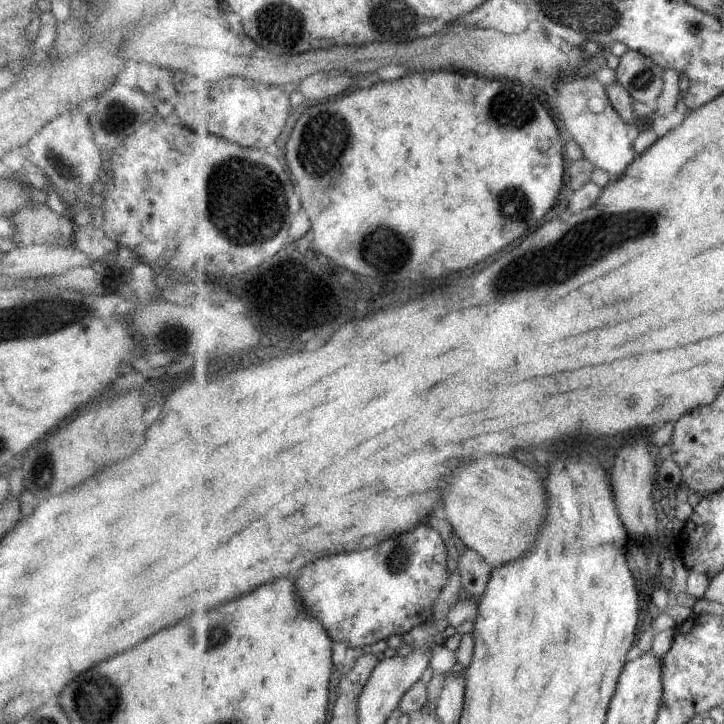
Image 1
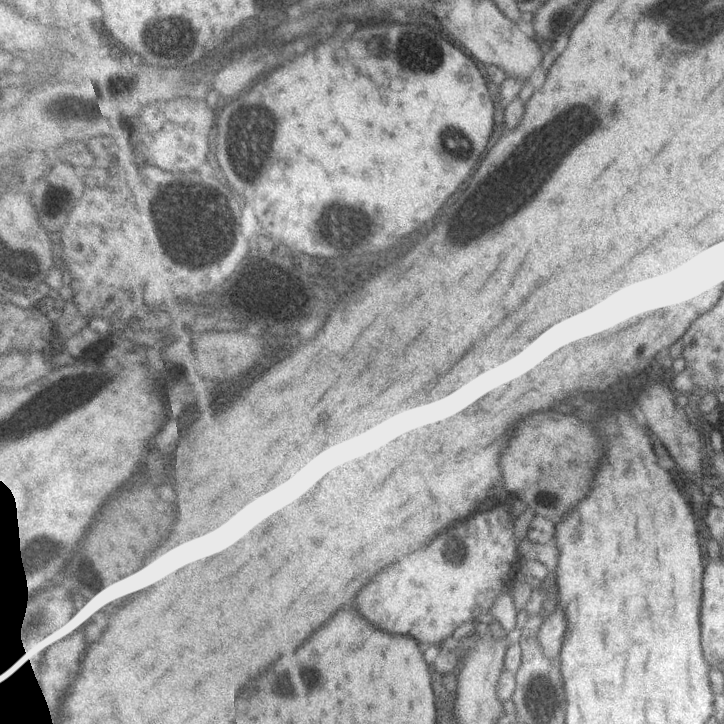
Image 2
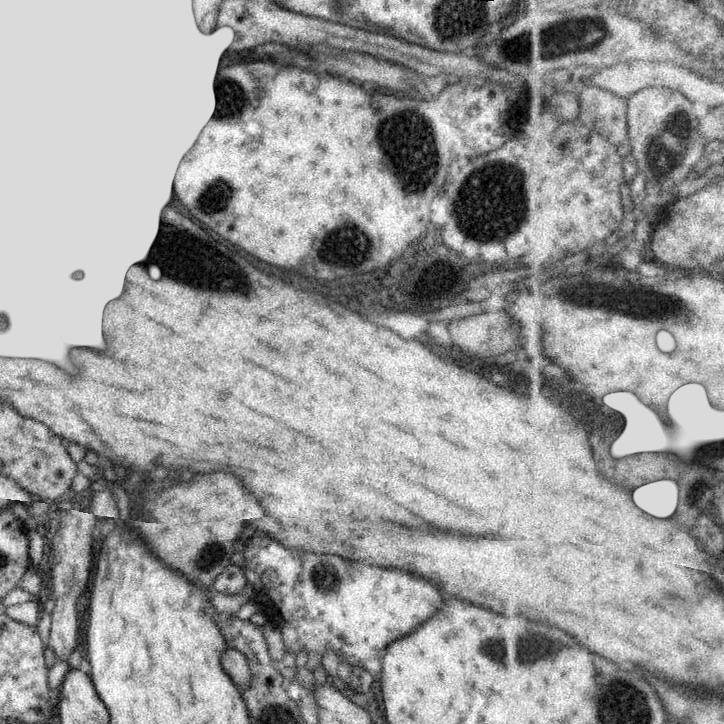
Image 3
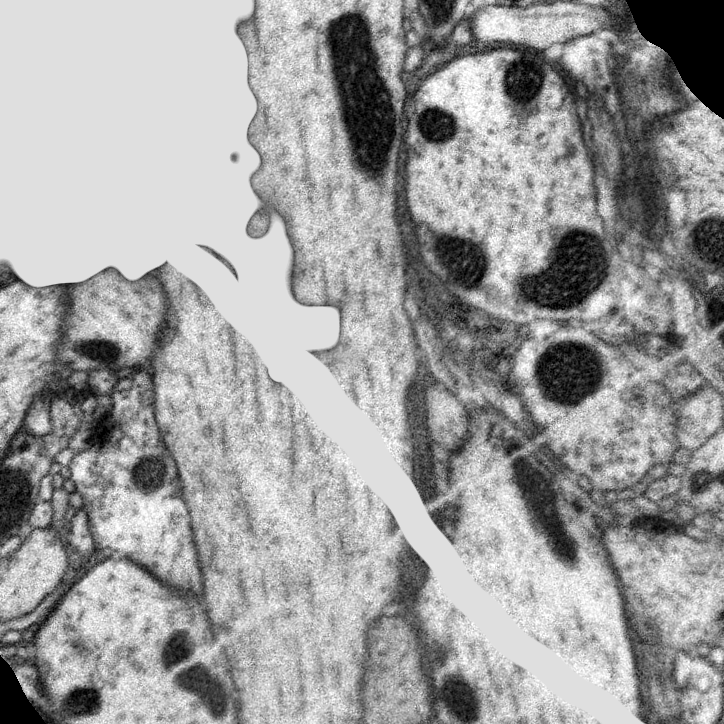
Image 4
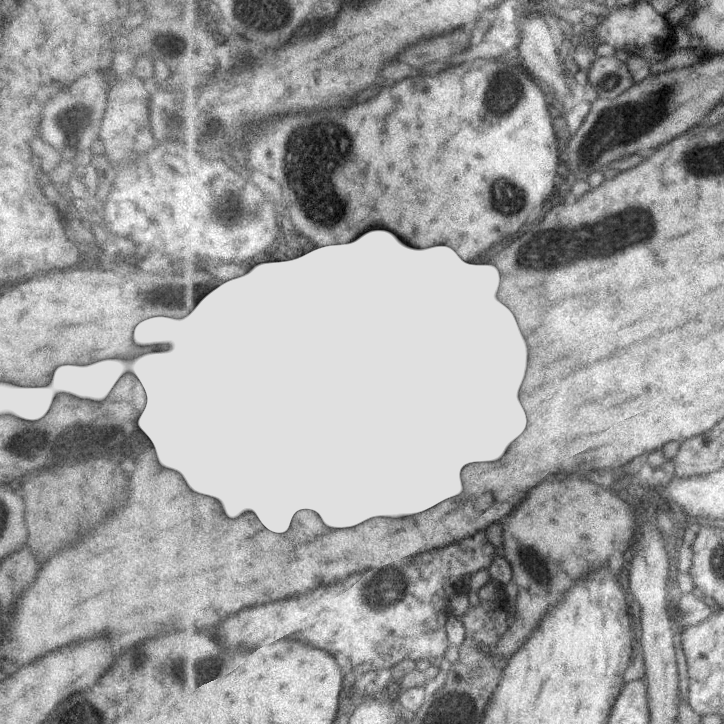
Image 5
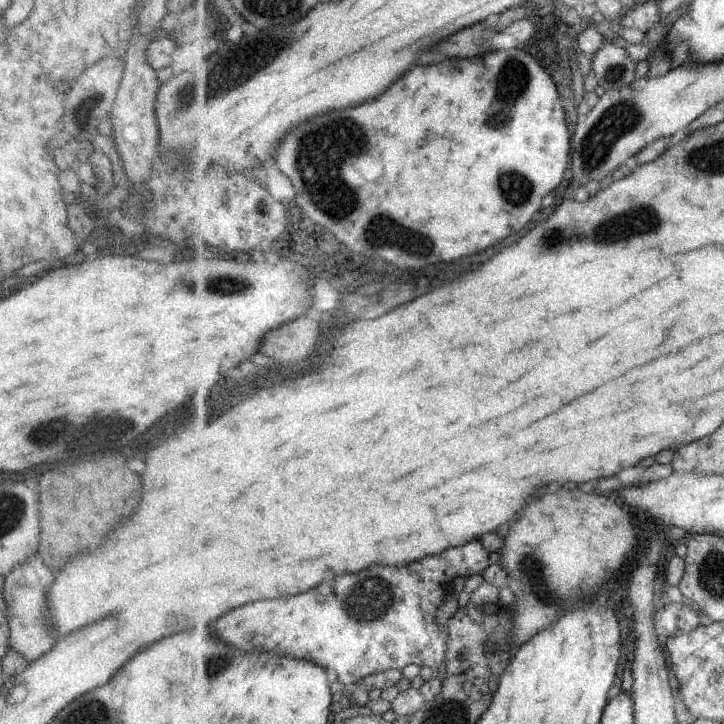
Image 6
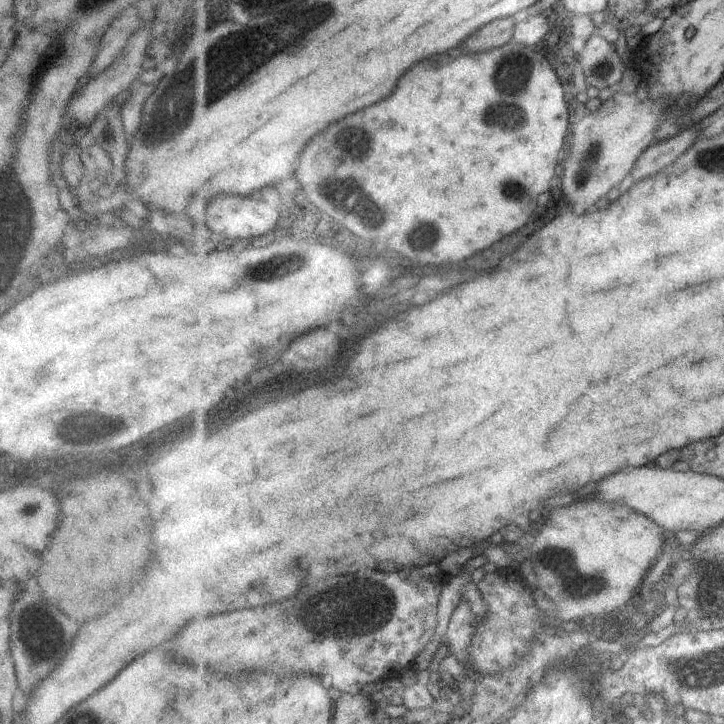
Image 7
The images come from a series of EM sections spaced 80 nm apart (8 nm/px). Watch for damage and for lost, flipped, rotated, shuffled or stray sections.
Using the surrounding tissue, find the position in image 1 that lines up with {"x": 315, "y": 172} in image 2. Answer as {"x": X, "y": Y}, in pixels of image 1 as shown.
{"x": 377, "y": 191}

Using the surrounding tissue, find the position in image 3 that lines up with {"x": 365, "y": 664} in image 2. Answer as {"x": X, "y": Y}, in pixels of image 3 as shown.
{"x": 440, "y": 648}

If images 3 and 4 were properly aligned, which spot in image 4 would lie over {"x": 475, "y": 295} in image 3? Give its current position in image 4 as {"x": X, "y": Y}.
{"x": 482, "y": 403}

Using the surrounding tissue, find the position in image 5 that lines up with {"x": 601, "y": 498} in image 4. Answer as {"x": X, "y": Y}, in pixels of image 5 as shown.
{"x": 108, "y": 245}

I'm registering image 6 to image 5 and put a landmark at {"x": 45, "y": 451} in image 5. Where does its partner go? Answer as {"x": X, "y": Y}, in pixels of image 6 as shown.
{"x": 55, "y": 444}

